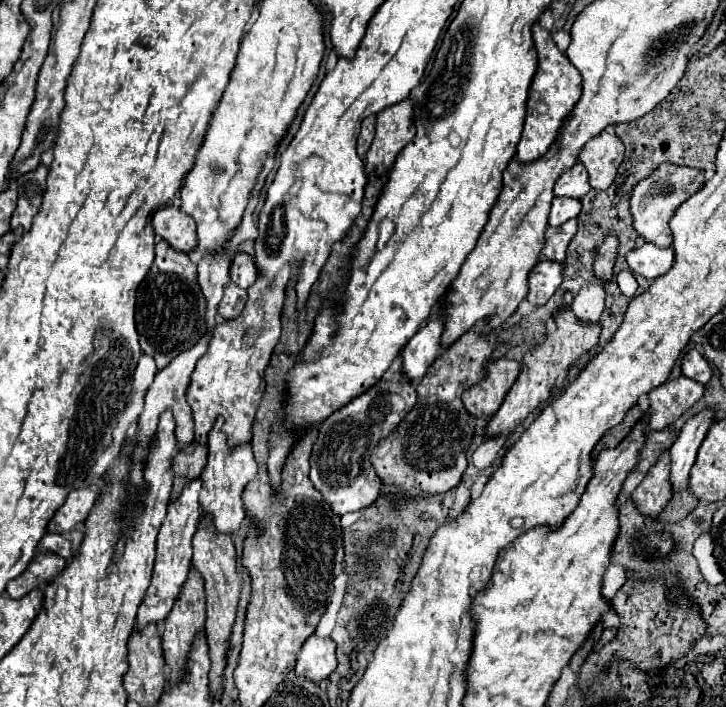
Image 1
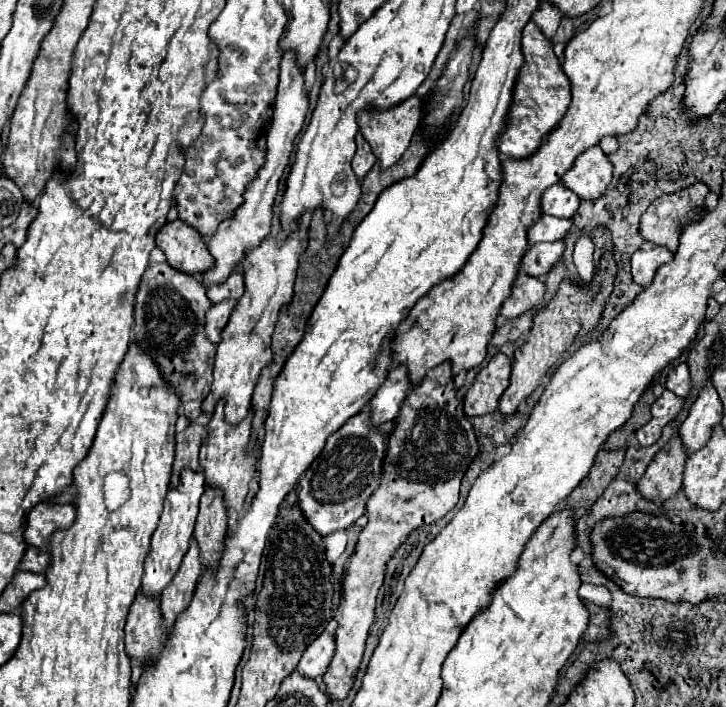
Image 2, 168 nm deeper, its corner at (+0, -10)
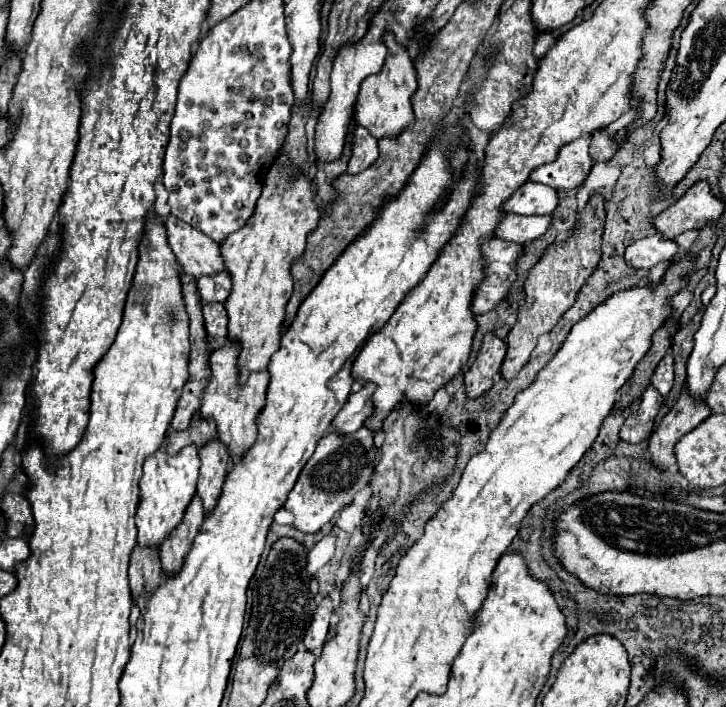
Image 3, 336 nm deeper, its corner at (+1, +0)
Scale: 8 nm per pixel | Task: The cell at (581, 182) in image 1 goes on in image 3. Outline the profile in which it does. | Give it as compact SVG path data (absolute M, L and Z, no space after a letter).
M526 182L504 202L504 212L514 214L552 214L558 206L558 190L540 182Z

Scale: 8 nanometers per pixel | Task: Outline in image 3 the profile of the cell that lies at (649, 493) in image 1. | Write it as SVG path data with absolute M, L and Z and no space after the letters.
M686 388L682 390L682 396L678 398L676 406L662 418L654 434L650 436L650 464L658 470L668 470L676 464L674 458L674 444L680 436L694 430L706 416L710 414L710 408L706 404L694 402Z

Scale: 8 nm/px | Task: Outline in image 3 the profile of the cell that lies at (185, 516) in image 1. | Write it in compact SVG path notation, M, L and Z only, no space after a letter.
M162 446L150 460L144 462L144 476L140 480L142 500L136 512L140 548L160 550L164 540L168 540L168 536L178 528L188 504L196 494L198 470L200 470L200 458L196 446L186 446L176 456L168 456L166 448Z

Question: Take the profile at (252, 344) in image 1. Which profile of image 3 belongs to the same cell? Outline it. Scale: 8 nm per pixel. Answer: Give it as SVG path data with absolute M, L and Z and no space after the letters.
M284 154L278 156L276 166L270 168L264 188L262 188L262 196L256 204L256 210L252 214L252 218L248 220L248 224L236 232L232 232L232 236L228 236L224 240L224 244L220 246L224 262L226 262L226 270L232 276L232 292L226 300L226 312L228 312L228 340L240 346L240 354L238 354L238 370L240 370L240 384L246 384L250 372L260 372L268 366L270 356L278 350L278 342L282 336L282 322L284 322L284 308L292 296L292 276L290 276L290 268L292 264L304 254L306 248L306 236L316 228L320 218L318 212L318 202L314 200L314 196L310 194L310 182L300 176L294 182L290 182L288 178L288 158Z

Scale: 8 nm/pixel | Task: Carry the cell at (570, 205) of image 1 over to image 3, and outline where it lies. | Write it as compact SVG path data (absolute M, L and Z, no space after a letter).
M508 214L496 232L496 238L504 238L510 242L532 242L540 236L544 236L544 232L548 230L548 226L552 224L552 216L516 216L516 214Z

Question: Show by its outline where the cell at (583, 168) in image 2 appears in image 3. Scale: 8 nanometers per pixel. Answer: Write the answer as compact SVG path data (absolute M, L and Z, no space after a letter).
M582 136L570 144L566 144L558 158L550 164L536 168L530 180L548 184L556 190L570 190L578 188L592 170L592 156L590 156L590 136Z

